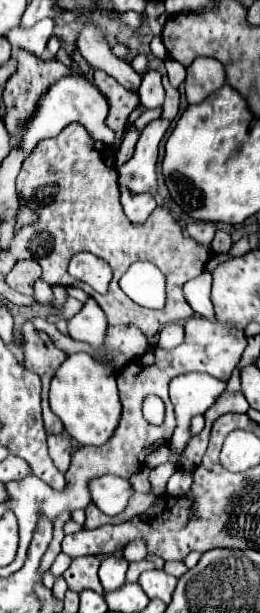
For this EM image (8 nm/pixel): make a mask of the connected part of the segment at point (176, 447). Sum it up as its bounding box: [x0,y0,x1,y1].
[169,373,225,453]

